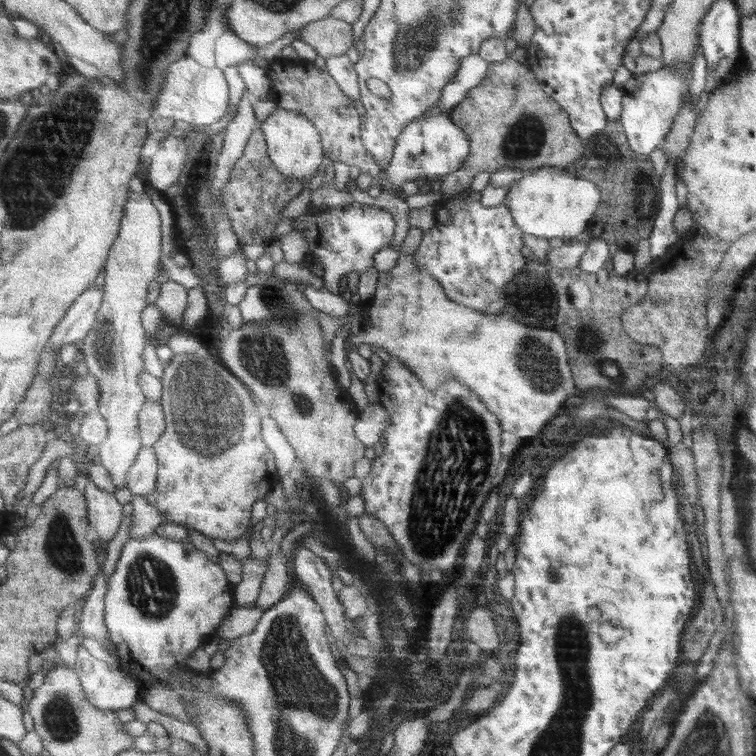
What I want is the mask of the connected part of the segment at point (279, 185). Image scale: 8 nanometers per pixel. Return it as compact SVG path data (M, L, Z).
M262 127L258 128L250 139L245 155L237 162L233 177L225 190L225 202L228 214L233 220L241 245L272 246L276 241L278 223L282 212L288 208L290 200L300 196L304 182L285 177L269 155L267 136Z

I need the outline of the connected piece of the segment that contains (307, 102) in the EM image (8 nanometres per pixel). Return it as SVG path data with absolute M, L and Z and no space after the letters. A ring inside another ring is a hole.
M287 59L273 60L267 73L273 82L273 99L279 105L279 108L284 108L294 112L300 112L307 118L310 118L312 122L320 129L323 136L323 143L327 152L327 156L333 161L344 162L349 166L357 166L362 172L369 172L374 178L374 183L379 184L380 174L382 174L382 166L376 157L368 150L367 144L363 139L363 122L362 116L360 116L360 110L356 108L352 96L344 92L344 89L340 86L339 81L335 76L327 69L322 70L314 61L298 60L296 64L294 61Z

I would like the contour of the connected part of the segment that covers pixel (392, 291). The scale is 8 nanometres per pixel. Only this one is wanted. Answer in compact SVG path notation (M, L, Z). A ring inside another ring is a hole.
M416 255L401 256L393 269L379 272L377 292L365 316L365 326L365 331L346 340L347 355L354 345L367 343L374 349L381 346L391 356L403 360L432 390L440 388L449 378L459 378L488 400L488 408L504 420L504 432L514 432L518 438L532 438L540 434L546 422L568 398L563 384L566 384L564 380L572 380L573 376L564 340L556 332L528 328L512 318L486 314L457 303L448 296L443 284L433 274L420 271Z

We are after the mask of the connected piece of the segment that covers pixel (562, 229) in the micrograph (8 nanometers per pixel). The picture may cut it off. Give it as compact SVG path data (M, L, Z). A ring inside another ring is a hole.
M535 168L525 172L522 178L508 187L504 204L511 209L515 223L523 229L524 234L569 241L588 230L589 222L601 201L600 191L591 180L562 172L564 168Z

